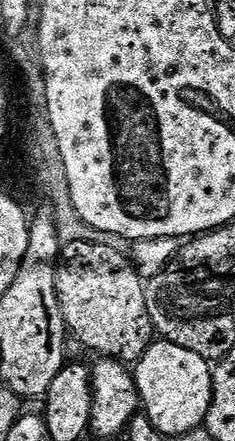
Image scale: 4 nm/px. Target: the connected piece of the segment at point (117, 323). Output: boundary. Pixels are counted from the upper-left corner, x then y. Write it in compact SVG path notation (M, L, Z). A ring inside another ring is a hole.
M70 243L60 252L56 266L56 292L62 308L65 327L88 350L108 360L135 364L154 341L154 327L146 308L145 279L140 277L129 256L118 255L111 248L98 243Z

